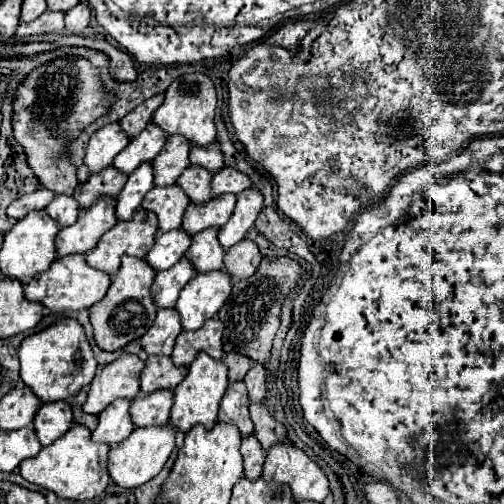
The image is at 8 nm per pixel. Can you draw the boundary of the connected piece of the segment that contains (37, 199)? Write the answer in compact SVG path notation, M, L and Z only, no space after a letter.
M39 188L39 190L35 190L35 192L31 192L31 194L25 194L25 196L17 198L17 200L7 208L7 216L19 220L19 218L27 216L27 214L33 212L33 210L45 208L53 198L55 198L53 192L49 192L49 190L45 190L45 188Z

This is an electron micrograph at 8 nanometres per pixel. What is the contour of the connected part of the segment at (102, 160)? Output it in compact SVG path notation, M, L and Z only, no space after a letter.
M119 122L107 124L99 130L95 130L95 134L89 140L87 146L87 154L85 154L85 164L89 166L89 170L101 172L103 168L107 168L113 158L129 144L129 136L125 136L125 130L121 130Z

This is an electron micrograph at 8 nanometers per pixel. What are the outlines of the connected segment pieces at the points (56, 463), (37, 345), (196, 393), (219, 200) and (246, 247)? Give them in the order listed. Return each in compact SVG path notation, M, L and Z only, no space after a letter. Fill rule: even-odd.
M73 424L59 440L43 446L37 456L23 460L19 472L27 482L53 490L61 498L89 500L99 496L109 486L107 454L109 446L103 442L93 442L89 428L83 424Z
M59 318L45 330L27 336L19 348L19 360L21 380L43 402L71 400L81 388L91 384L95 370L99 366L93 354L93 346L87 340L85 328L75 318Z
M199 352L197 358L193 360L193 364L189 366L185 380L173 390L175 400L173 400L169 422L173 426L177 426L179 432L187 432L195 424L203 424L205 428L213 428L213 424L217 420L219 402L229 386L227 374L229 374L229 368L221 360L211 358L207 352Z
M225 194L225 196L215 196L205 204L189 204L183 216L185 232L197 234L209 226L223 226L231 218L235 202L237 202L235 194Z
M245 238L241 242L237 242L235 246L231 246L225 254L225 270L235 278L235 280L243 280L243 278L249 278L259 262L261 262L261 252L259 252L259 246Z

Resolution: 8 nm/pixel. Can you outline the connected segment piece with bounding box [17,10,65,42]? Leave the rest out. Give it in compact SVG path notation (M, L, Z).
M47 10L39 18L19 24L19 28L17 28L17 36L19 38L17 38L17 42L21 42L21 38L29 36L29 34L49 34L49 32L63 34L63 28L65 28L65 14Z

